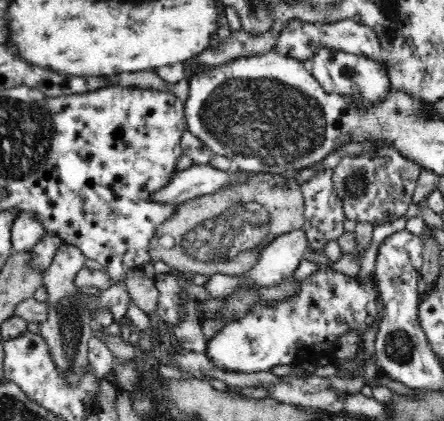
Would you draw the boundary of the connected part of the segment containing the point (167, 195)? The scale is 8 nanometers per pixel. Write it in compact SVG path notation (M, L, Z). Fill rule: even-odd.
M194 164L188 170L174 172L162 190L150 194L150 204L160 206L182 206L188 200L194 200L198 196L214 194L222 188L228 188L228 180L240 180L238 176L232 176L232 172L222 172L204 164Z

